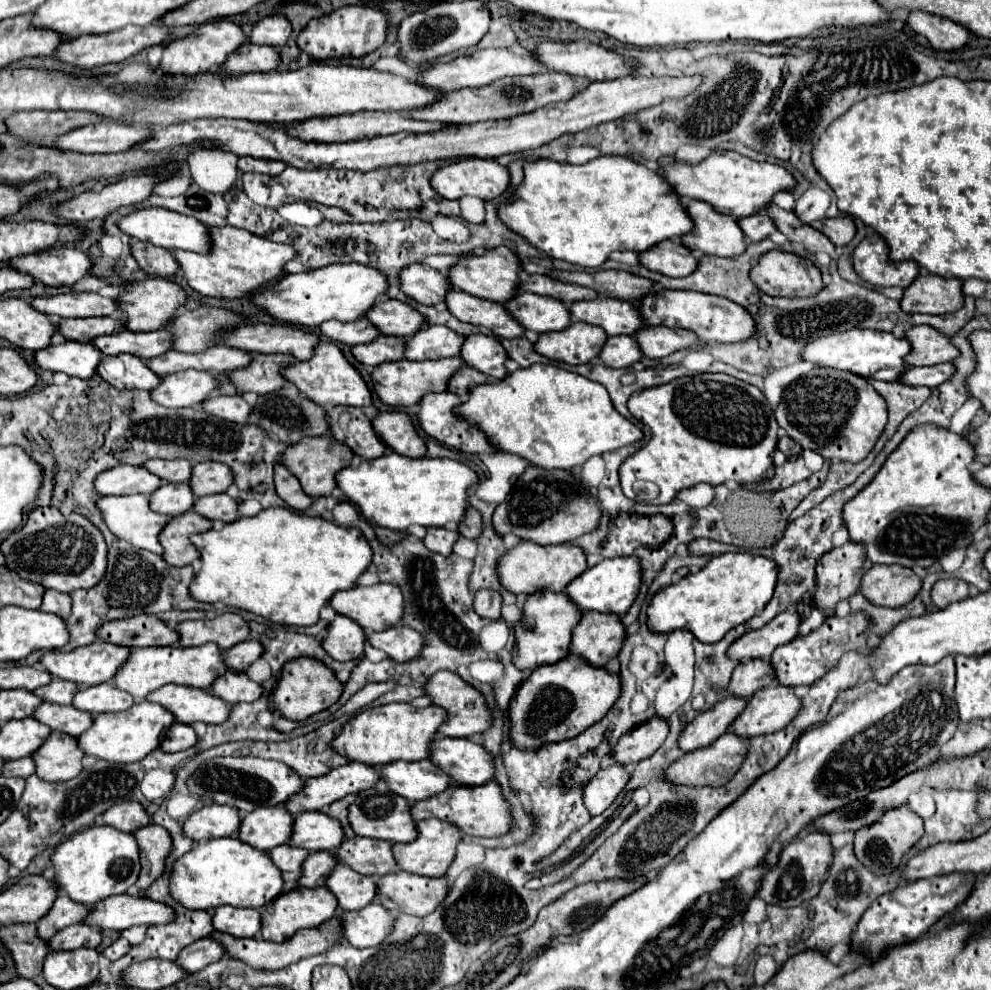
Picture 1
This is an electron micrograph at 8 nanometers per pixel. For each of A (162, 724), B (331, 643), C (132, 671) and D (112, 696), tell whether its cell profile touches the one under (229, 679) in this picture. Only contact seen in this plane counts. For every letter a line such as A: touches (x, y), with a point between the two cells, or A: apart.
A: apart
B: apart
C: touches (216, 678)
D: apart

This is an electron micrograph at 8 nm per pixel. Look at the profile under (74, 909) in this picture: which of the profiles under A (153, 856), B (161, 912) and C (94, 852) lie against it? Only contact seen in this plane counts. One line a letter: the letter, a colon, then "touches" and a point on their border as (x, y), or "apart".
A: apart
B: touches (85, 915)
C: touches (73, 899)

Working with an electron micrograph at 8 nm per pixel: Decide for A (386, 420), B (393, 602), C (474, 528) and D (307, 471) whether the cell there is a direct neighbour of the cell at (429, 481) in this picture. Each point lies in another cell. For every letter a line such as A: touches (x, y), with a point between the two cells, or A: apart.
A: touches (405, 455)
B: apart
C: touches (463, 517)
D: touches (336, 474)

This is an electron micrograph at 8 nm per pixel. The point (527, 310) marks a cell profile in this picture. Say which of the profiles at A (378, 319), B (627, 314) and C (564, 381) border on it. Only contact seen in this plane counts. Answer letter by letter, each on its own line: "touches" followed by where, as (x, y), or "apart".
A: apart
B: touches (569, 312)
C: apart

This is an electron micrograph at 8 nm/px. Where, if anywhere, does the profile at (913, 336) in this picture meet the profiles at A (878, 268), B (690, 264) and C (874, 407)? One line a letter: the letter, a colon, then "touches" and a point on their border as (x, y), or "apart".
A: apart
B: apart
C: apart

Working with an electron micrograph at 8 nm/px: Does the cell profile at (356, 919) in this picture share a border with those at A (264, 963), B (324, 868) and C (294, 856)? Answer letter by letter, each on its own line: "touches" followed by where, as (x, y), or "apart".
A: touches (340, 926)
B: apart
C: apart

